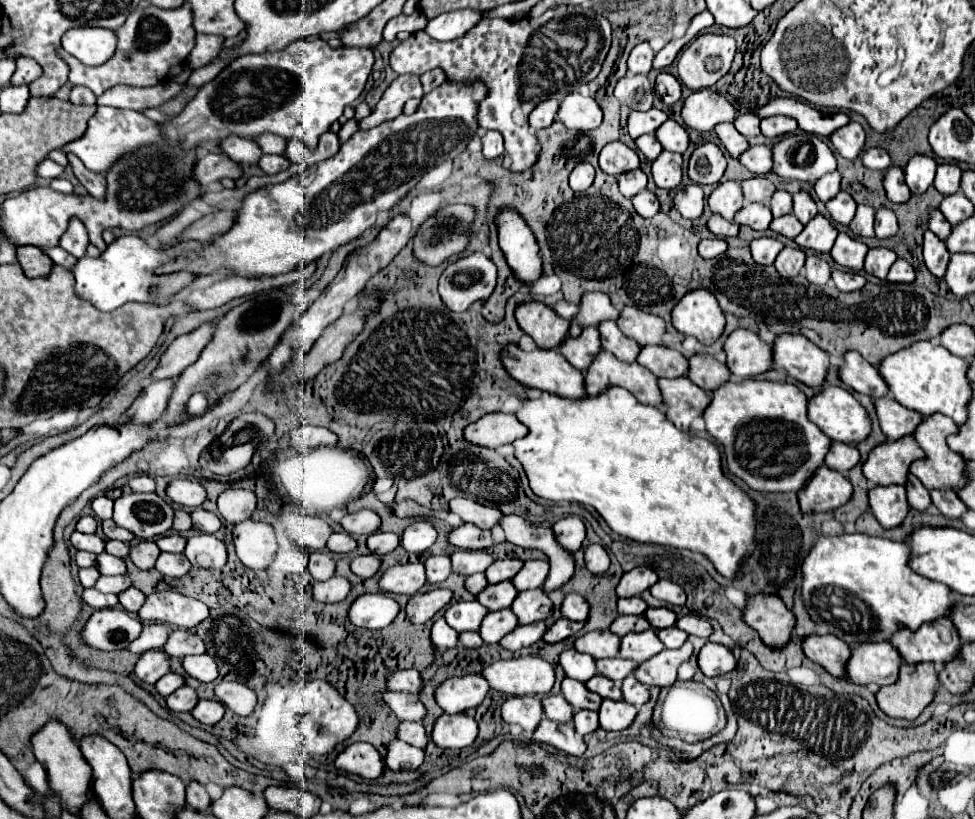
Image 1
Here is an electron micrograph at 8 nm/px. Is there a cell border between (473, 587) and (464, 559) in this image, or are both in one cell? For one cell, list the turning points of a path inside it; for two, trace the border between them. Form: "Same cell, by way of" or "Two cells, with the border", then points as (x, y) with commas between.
Two cells, with the border (466, 577), (472, 576), (476, 573), (485, 573)

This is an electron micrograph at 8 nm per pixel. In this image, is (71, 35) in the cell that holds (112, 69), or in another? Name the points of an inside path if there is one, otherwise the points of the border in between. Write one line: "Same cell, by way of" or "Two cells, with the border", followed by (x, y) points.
Two cells, with the border (63, 46), (71, 56), (80, 60), (84, 65), (88, 67), (100, 66), (105, 64), (109, 58), (112, 58), (115, 53), (115, 31)

